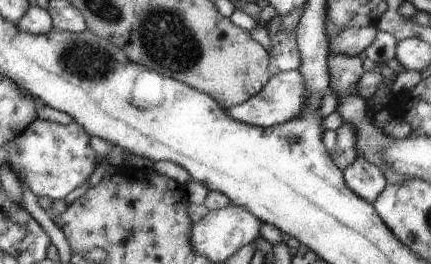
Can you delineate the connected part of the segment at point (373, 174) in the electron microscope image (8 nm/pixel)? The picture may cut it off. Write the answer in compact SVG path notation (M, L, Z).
M357 155L355 161L343 172L344 181L357 195L373 202L387 187L387 179L381 168Z

